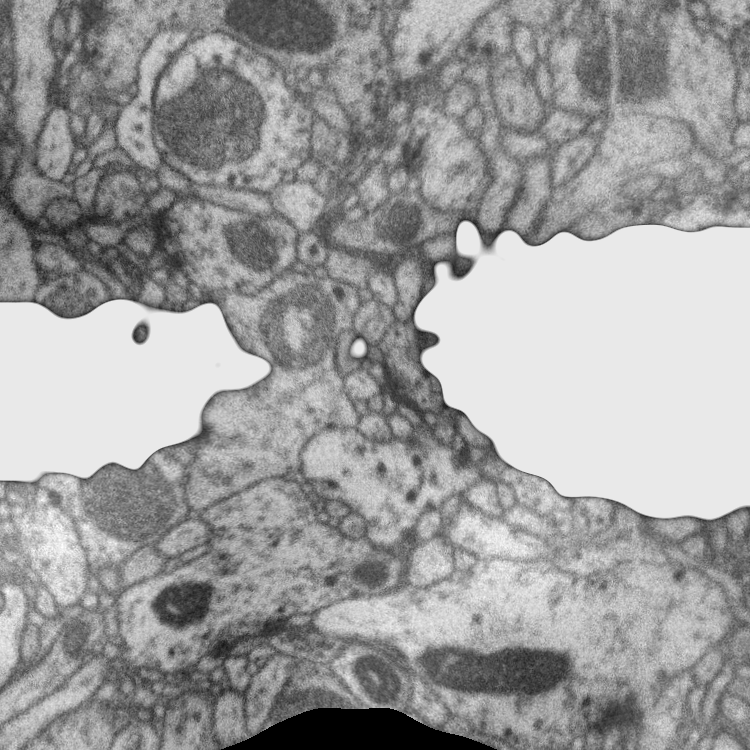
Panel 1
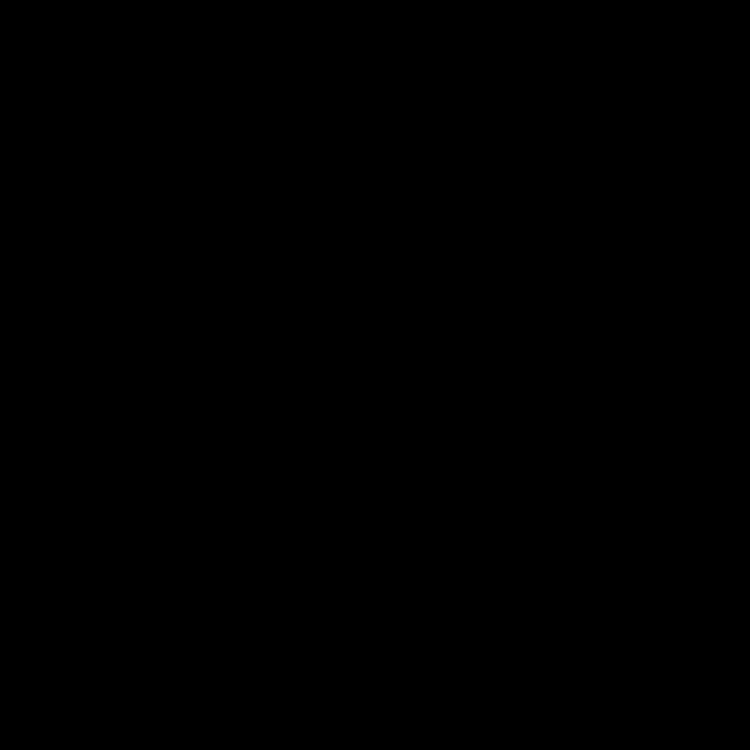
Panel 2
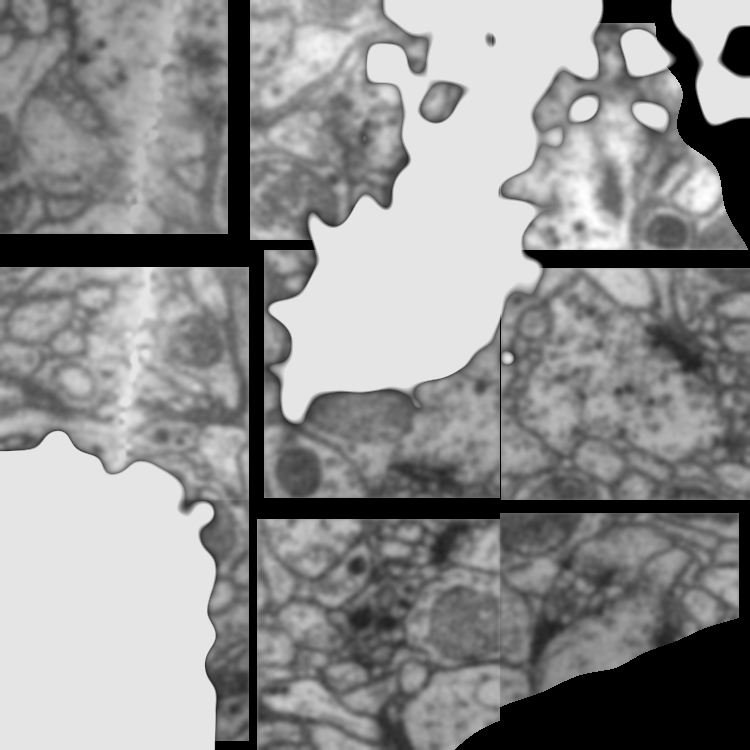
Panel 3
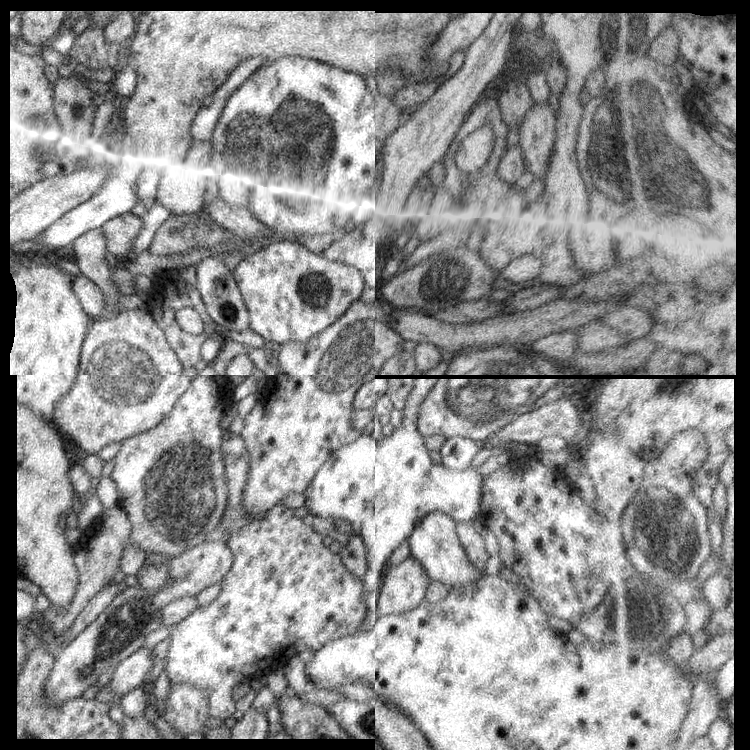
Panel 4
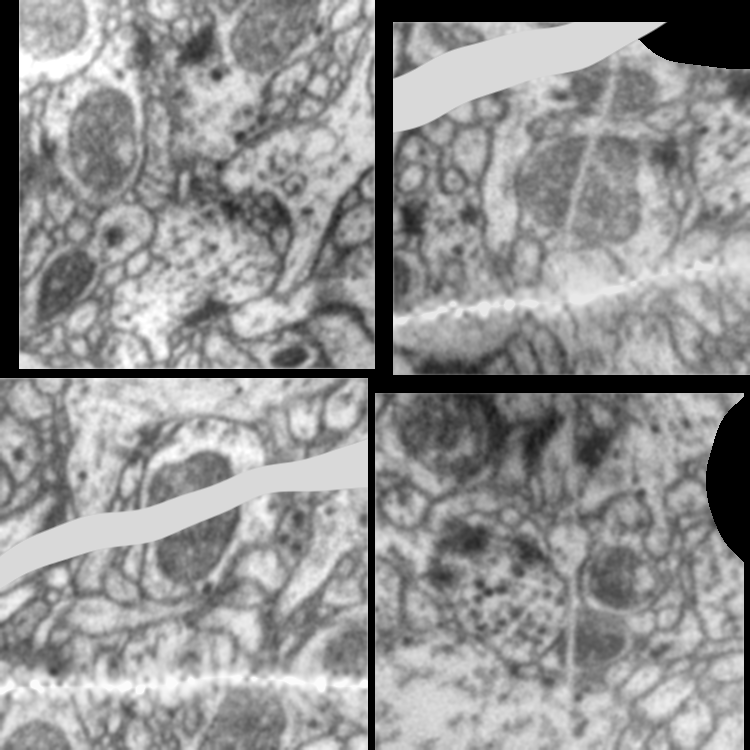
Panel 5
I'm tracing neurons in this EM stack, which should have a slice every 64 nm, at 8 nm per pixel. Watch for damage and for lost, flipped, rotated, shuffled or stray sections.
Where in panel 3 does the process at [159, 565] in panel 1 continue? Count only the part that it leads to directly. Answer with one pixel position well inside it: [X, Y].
[635, 488]

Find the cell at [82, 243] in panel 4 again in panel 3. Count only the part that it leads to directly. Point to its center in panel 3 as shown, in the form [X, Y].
[370, 698]

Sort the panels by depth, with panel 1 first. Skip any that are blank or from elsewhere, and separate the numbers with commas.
1, 3, 4, 5

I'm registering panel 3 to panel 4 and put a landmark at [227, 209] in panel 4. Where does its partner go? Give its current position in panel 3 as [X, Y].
[269, 603]

